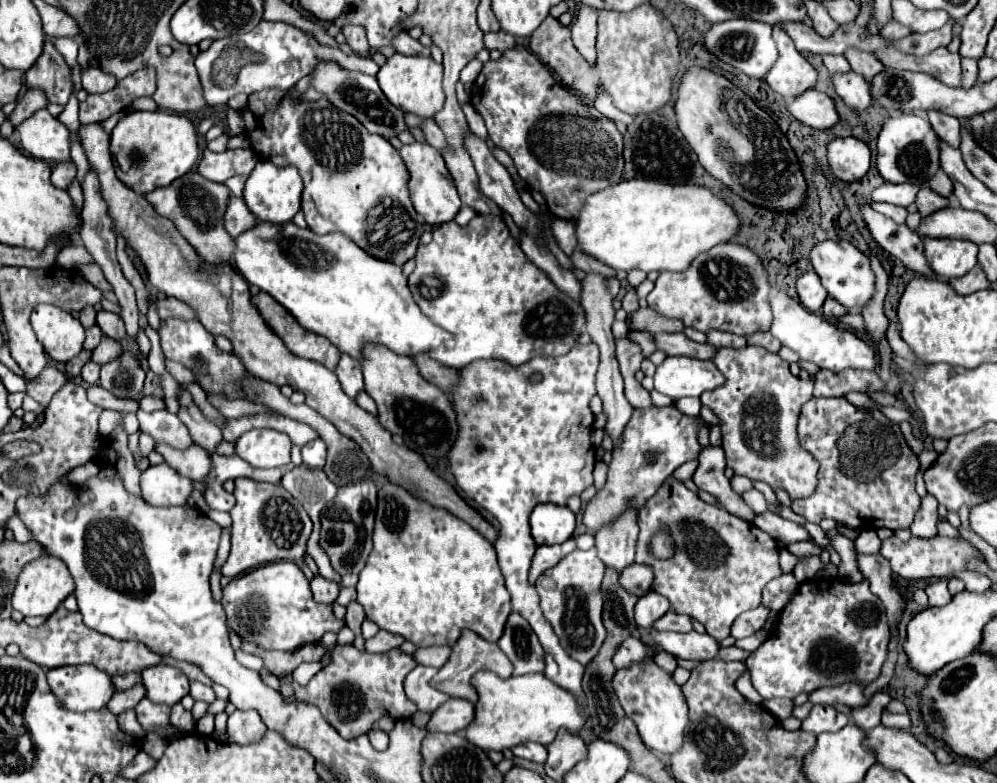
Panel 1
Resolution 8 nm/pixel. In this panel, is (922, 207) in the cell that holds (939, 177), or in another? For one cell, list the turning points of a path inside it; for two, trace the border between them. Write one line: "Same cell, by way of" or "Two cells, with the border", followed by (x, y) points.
Two cells, with the border (928, 186), (931, 187), (931, 189), (933, 189), (935, 193), (938, 193), (943, 197), (948, 197), (951, 199)

